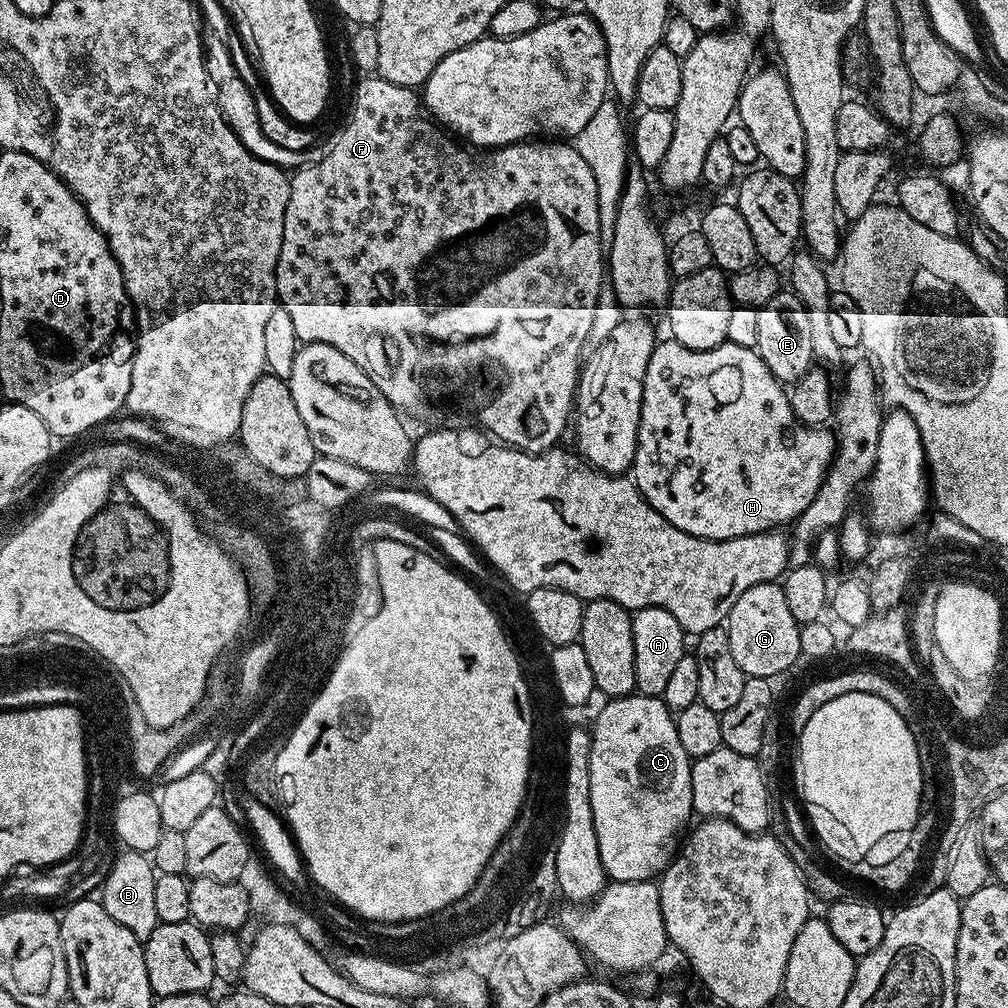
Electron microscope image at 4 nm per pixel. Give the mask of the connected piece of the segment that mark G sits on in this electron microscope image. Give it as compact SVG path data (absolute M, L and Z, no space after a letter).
M779 583L759 584L746 590L746 594L734 602L726 627L734 662L738 662L745 677L776 678L779 672L787 670L788 664L801 659L800 625L794 614L790 614L790 606L786 606L786 594Z

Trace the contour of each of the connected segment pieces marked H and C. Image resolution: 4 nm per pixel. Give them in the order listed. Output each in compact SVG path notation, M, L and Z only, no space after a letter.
M671 338L661 339L655 350L650 354L650 362L646 366L646 382L642 394L642 414L638 426L638 446L636 457L630 469L631 479L651 508L658 510L666 522L678 526L678 530L686 530L686 534L694 534L707 540L729 540L742 538L759 532L770 532L783 529L783 524L791 525L814 501L819 487L824 483L824 476L836 456L837 439L827 427L808 427L796 420L791 409L789 393L785 385L780 383L774 374L762 362L755 348L734 346L730 343L719 344L710 350L690 350Z
M617 696L607 701L608 705L596 716L596 725L591 725L592 745L590 746L590 806L594 810L594 830L598 834L598 854L602 858L605 877L609 881L622 882L652 882L668 867L673 856L678 851L676 835L683 833L689 827L688 819L693 819L692 811L692 760L682 750L682 742L678 738L678 730L672 711L665 706L659 696Z

